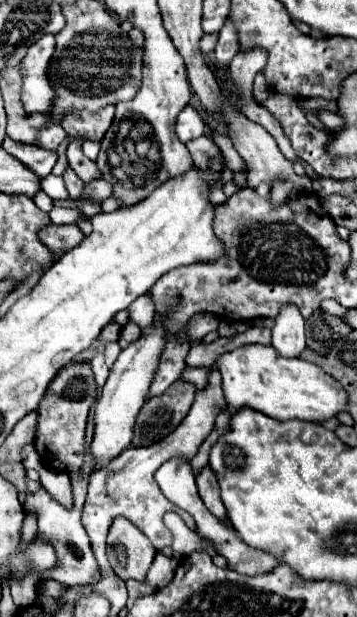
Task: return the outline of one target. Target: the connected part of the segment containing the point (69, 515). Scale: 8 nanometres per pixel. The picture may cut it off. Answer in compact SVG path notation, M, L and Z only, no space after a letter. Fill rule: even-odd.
M90 473L72 479L70 485L72 485L74 503L72 503L70 509L64 507L62 503L58 503L44 487L30 493L24 501L24 509L32 511L32 515L36 517L36 523L38 523L38 535L36 537L42 539L42 541L48 541L54 547L56 557L58 557L56 567L42 571L42 577L56 579L64 585L86 585L86 583L96 583L98 581L98 565L96 565L96 559L92 555L88 535L86 535L84 527L80 523L84 501L86 501L86 495L88 495L88 477L90 477Z

